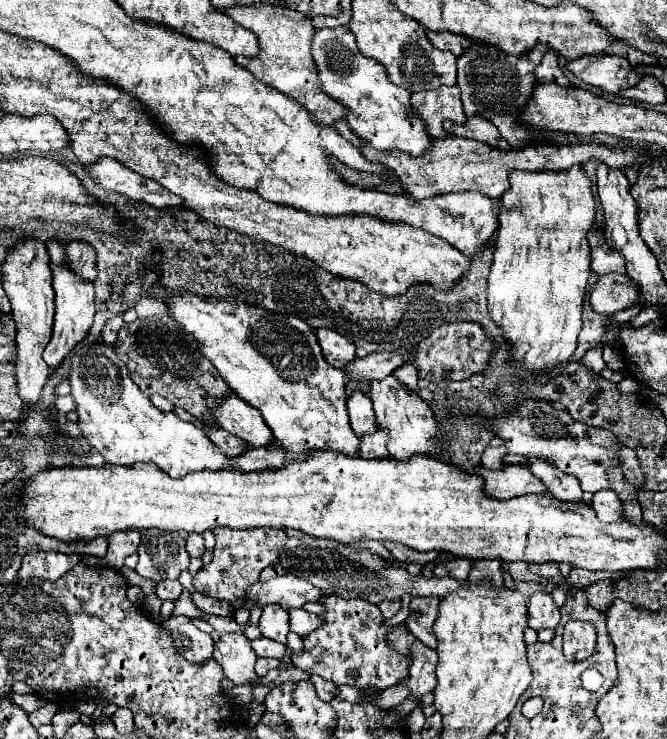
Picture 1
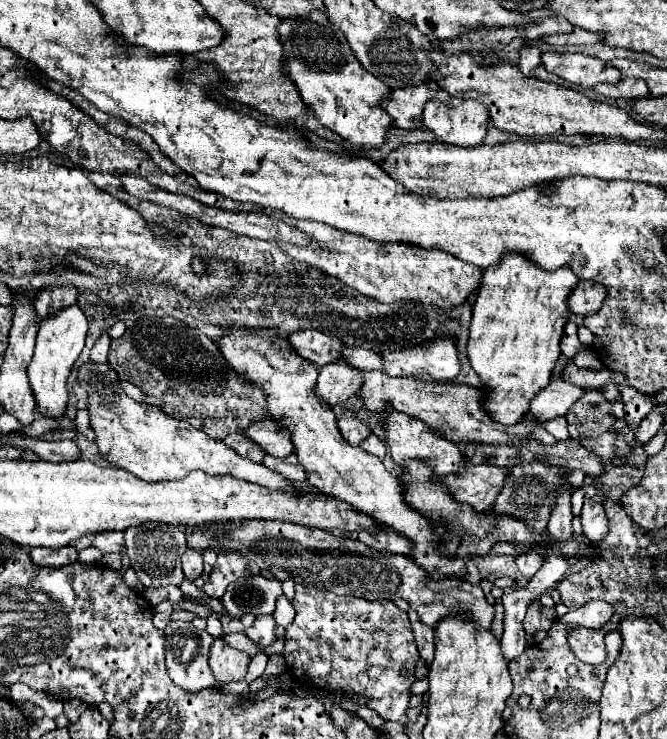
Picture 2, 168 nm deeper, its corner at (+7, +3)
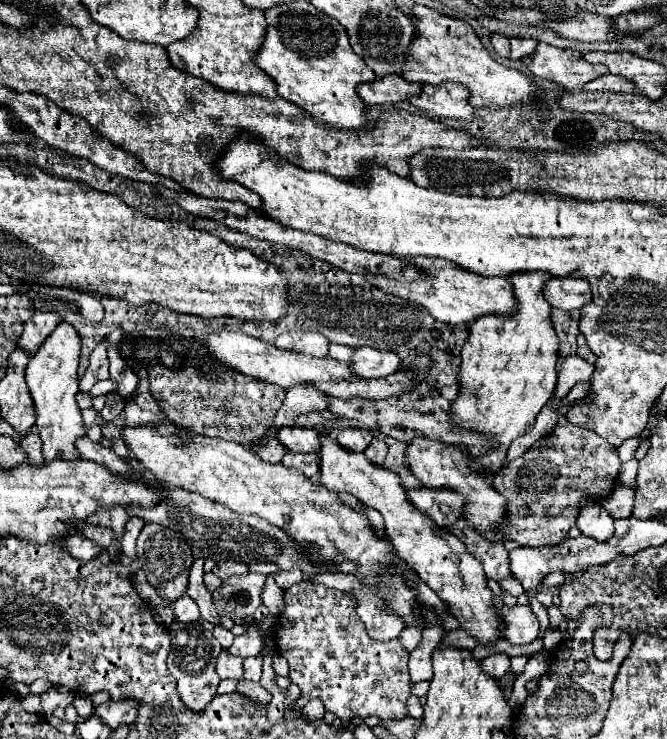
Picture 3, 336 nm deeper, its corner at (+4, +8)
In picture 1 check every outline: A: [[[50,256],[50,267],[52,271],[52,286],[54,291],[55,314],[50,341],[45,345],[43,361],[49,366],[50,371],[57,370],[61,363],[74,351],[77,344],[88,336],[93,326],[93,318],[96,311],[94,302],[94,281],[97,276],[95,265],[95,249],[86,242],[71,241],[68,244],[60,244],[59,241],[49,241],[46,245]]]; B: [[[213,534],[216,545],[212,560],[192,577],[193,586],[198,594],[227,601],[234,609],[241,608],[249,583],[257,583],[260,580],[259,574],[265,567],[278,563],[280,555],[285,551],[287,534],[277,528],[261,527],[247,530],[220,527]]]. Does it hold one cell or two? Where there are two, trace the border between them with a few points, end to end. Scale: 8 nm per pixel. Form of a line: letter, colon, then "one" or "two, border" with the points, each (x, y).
A: two, border (65, 245), (64, 262), (77, 275), (92, 282)
B: one

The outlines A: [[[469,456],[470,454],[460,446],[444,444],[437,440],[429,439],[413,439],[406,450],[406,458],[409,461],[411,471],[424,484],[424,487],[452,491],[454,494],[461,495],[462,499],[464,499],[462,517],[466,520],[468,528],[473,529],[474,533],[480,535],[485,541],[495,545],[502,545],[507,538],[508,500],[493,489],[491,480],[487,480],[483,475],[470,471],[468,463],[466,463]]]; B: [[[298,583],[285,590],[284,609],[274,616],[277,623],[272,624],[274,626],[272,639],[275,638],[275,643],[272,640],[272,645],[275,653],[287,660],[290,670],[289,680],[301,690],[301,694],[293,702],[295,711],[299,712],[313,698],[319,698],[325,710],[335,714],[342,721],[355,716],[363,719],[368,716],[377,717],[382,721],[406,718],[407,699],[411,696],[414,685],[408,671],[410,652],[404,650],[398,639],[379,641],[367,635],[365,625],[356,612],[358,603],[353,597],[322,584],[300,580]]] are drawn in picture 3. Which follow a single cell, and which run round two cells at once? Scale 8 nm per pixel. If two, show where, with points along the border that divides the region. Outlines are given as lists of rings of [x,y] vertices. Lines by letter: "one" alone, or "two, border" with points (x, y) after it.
A: one
B: one

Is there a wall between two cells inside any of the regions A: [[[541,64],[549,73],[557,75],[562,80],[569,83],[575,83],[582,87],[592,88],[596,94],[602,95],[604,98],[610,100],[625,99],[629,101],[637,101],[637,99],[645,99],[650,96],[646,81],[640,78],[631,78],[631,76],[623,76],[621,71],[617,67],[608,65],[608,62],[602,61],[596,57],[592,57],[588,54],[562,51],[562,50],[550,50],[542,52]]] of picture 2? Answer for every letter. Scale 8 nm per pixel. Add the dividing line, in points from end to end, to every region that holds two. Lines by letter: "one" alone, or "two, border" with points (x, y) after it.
A: two, border (623, 77), (612, 83), (599, 82), (592, 88)

